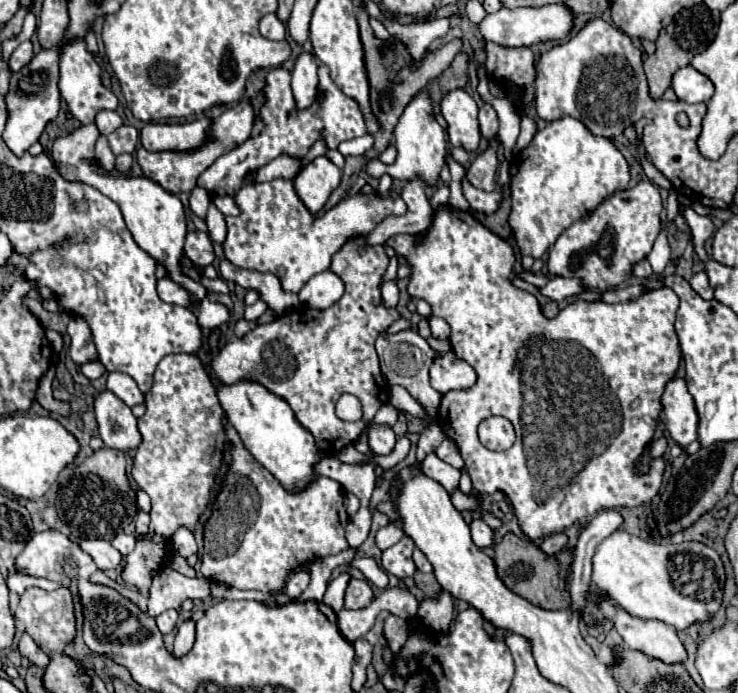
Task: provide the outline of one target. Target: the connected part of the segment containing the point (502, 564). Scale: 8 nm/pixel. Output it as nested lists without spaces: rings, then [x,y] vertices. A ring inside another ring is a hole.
[[[505,534],[503,540],[493,546],[493,550],[497,576],[511,592],[541,608],[567,608],[571,604],[569,592],[565,588],[565,572],[573,560],[573,554],[569,550],[547,556],[545,552],[541,552],[541,548],[533,546],[529,540],[517,538],[515,534]]]

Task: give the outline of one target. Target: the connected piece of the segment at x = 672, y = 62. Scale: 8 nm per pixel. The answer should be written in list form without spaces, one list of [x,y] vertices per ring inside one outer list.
[[[697,4],[691,8],[681,10],[673,22],[661,30],[655,46],[655,54],[649,56],[645,60],[645,74],[649,80],[649,92],[653,98],[661,98],[663,92],[671,86],[671,76],[675,70],[687,66],[691,62],[691,58],[699,52],[703,52],[715,38],[717,34],[717,18],[713,16],[713,12],[705,6],[705,4]]]

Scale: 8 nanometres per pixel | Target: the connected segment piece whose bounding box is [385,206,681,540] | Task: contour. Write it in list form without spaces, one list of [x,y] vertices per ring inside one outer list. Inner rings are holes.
[[[439,206],[433,212],[431,226],[427,228],[425,234],[397,234],[397,236],[387,238],[385,246],[391,246],[399,256],[407,258],[407,262],[411,266],[411,280],[407,284],[409,296],[413,300],[425,300],[431,306],[431,312],[435,316],[443,318],[451,326],[451,348],[453,348],[453,352],[461,360],[469,362],[475,368],[475,372],[477,372],[475,386],[471,386],[467,390],[451,390],[451,392],[443,394],[443,400],[441,400],[441,406],[439,406],[437,424],[441,426],[445,436],[451,438],[457,444],[459,454],[465,460],[465,466],[469,470],[473,486],[479,492],[495,492],[495,490],[499,490],[499,492],[507,494],[507,498],[513,504],[515,516],[519,520],[519,528],[523,530],[523,534],[529,540],[541,540],[541,538],[547,538],[551,534],[565,532],[577,520],[587,518],[587,516],[595,516],[599,510],[621,508],[621,506],[627,506],[627,508],[639,506],[643,502],[649,502],[659,492],[663,470],[665,470],[663,460],[661,458],[653,460],[651,472],[647,476],[637,476],[635,474],[635,464],[637,464],[639,456],[643,454],[645,446],[651,442],[651,438],[655,434],[657,418],[661,414],[661,394],[665,390],[665,384],[675,376],[675,372],[679,368],[679,360],[681,360],[681,348],[679,348],[679,340],[677,340],[674,327],[680,300],[671,288],[663,286],[663,288],[657,288],[657,290],[649,290],[649,292],[643,292],[639,298],[633,298],[633,300],[623,302],[623,304],[605,304],[601,300],[599,302],[575,300],[575,302],[567,304],[563,308],[563,312],[559,312],[555,318],[549,320],[549,318],[543,316],[539,302],[533,296],[525,296],[525,290],[517,288],[513,284],[513,280],[511,280],[514,273],[513,266],[515,266],[515,260],[517,260],[517,256],[513,252],[513,246],[509,242],[505,242],[503,238],[499,238],[497,234],[493,234],[489,228],[485,228],[475,218],[475,214],[471,210],[455,210],[455,208],[449,208],[449,206]],[[607,386],[611,388],[609,394],[605,394]],[[611,394],[617,398],[619,408],[617,408],[617,402],[613,400]],[[489,416],[503,416],[503,418],[507,418],[515,426],[517,440],[515,440],[515,444],[509,450],[505,450],[505,452],[481,450],[481,442],[479,442],[479,436],[477,436],[477,426],[479,426],[481,420],[485,420]]]

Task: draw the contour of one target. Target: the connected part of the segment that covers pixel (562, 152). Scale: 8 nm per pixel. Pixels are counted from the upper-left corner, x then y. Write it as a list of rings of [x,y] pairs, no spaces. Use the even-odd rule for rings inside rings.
[[[559,118],[549,122],[543,130],[535,134],[531,144],[513,156],[511,160],[511,216],[509,224],[513,228],[517,246],[521,254],[529,254],[541,258],[545,250],[555,242],[555,238],[569,228],[573,222],[581,220],[587,210],[599,206],[599,202],[613,194],[615,190],[623,190],[629,184],[629,166],[623,154],[615,148],[609,138],[599,138],[587,130],[587,126],[575,118]]]

